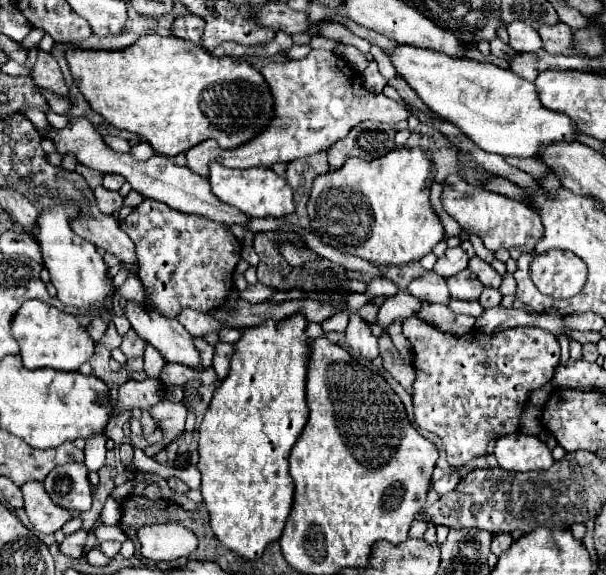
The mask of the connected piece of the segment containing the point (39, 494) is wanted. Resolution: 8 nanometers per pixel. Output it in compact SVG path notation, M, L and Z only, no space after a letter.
M27 481L23 487L23 499L25 499L25 511L31 521L31 525L41 533L55 533L59 531L69 519L73 519L73 513L67 509L61 509L55 505L49 495L43 489L43 483L39 481Z

